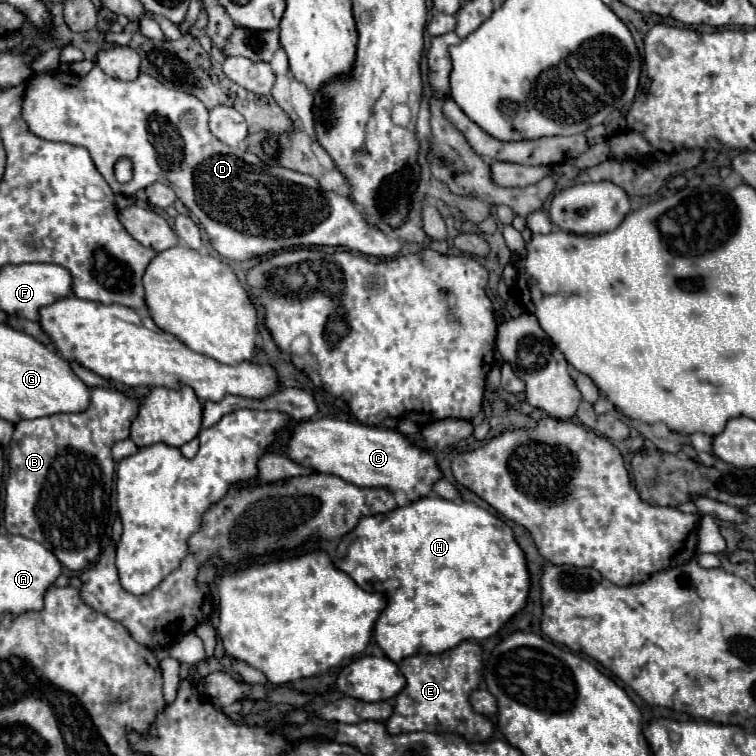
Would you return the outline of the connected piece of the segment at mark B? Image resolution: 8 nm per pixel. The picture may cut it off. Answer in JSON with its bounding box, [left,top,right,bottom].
[4,388,136,572]

